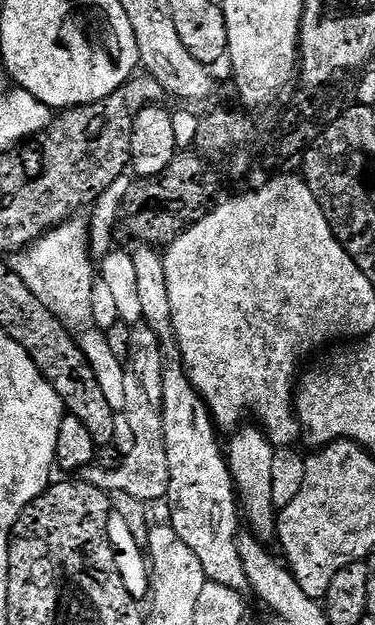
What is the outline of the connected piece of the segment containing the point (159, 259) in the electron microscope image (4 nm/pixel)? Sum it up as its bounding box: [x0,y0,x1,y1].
[132,247,249,590]

